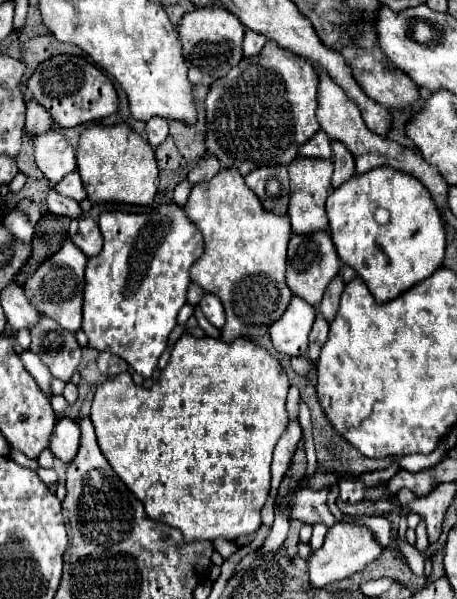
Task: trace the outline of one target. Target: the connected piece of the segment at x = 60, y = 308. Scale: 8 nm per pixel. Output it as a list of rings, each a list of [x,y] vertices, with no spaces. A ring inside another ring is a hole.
[[[67,240],[53,258],[45,260],[45,264],[41,264],[37,272],[31,278],[27,278],[27,284],[25,284],[25,294],[29,296],[29,302],[37,306],[43,316],[53,318],[57,324],[61,324],[69,332],[81,330],[81,320],[83,320],[81,306],[83,306],[87,260],[89,258],[71,240]]]

